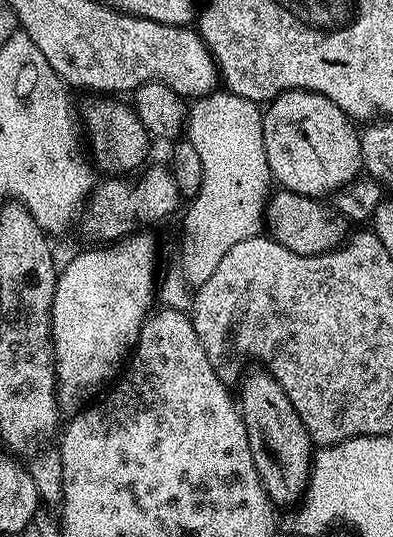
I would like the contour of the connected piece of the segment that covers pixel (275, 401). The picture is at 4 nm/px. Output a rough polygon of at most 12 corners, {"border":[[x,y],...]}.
{"border":[[270,371],[244,374],[237,406],[276,508],[298,504],[313,444]]}

